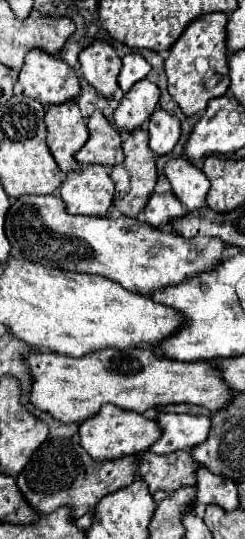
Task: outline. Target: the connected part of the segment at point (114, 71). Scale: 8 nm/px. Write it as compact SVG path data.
M94 40L80 52L82 76L104 98L112 98L118 92L118 74L122 60L114 48L102 40Z

